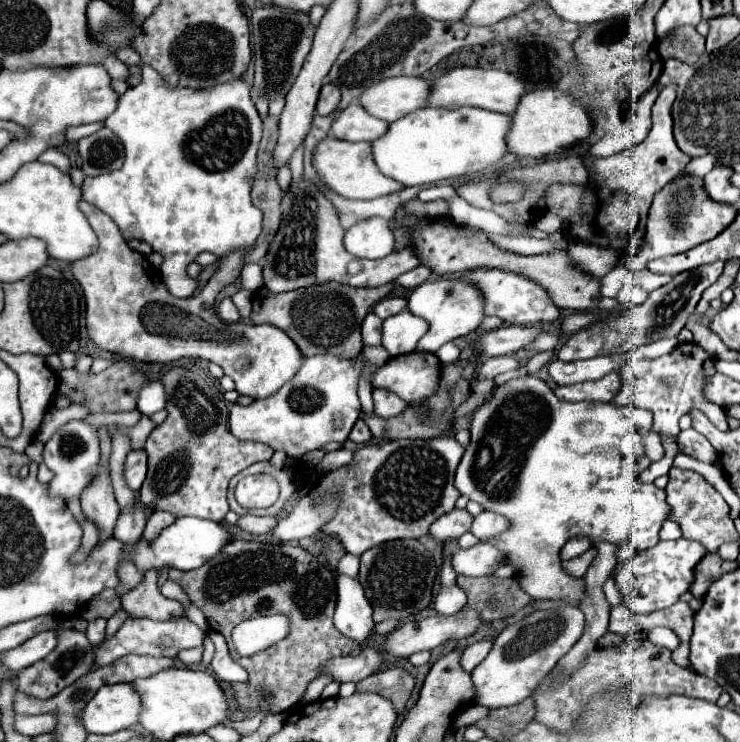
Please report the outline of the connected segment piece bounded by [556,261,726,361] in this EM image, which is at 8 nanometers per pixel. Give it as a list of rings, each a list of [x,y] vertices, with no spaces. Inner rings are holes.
[[[716,261],[714,265],[702,265],[698,269],[690,269],[686,273],[680,273],[670,283],[658,287],[650,293],[650,297],[636,307],[626,309],[624,313],[618,313],[616,317],[610,317],[606,321],[594,323],[586,329],[580,329],[574,333],[556,353],[562,361],[576,361],[576,359],[590,359],[598,355],[616,355],[616,353],[628,353],[638,349],[640,345],[664,339],[664,337],[676,337],[680,329],[686,325],[688,317],[694,313],[696,303],[700,301],[706,287],[710,287],[716,277],[724,269],[724,261]]]

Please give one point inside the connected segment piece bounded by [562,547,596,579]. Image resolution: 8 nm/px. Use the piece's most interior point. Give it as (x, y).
(576, 567)

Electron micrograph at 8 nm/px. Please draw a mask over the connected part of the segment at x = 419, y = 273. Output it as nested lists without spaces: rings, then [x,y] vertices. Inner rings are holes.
[[[418,265],[418,267],[414,267],[412,271],[402,273],[402,275],[396,279],[396,283],[398,283],[398,285],[402,285],[402,287],[408,287],[408,289],[414,289],[414,287],[422,285],[428,277],[430,277],[430,269],[428,269],[428,267]]]

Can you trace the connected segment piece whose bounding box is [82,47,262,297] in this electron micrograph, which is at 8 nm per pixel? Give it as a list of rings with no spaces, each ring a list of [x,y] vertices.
[[[131,47],[120,49],[116,56],[120,61],[129,65],[138,65],[142,69],[142,83],[128,89],[120,96],[116,111],[104,119],[104,127],[110,129],[118,141],[124,145],[124,165],[118,171],[112,173],[104,173],[104,175],[96,175],[96,177],[86,177],[82,183],[82,199],[96,205],[100,211],[104,211],[106,215],[110,215],[110,219],[120,227],[120,233],[126,241],[130,239],[142,239],[146,241],[154,253],[162,255],[162,264],[159,267],[161,279],[168,287],[168,291],[174,297],[190,297],[196,289],[198,283],[194,279],[188,279],[186,275],[186,267],[196,259],[198,253],[202,251],[212,251],[214,255],[224,255],[232,249],[238,247],[248,247],[254,245],[254,241],[260,235],[262,229],[262,211],[258,207],[252,205],[250,201],[250,189],[252,189],[252,181],[256,175],[256,153],[258,153],[258,133],[262,137],[262,119],[256,111],[256,107],[250,101],[250,87],[246,85],[244,79],[238,79],[234,83],[224,83],[224,85],[216,85],[208,91],[194,91],[194,89],[170,89],[166,85],[166,81],[147,64],[142,63],[140,56]]]

